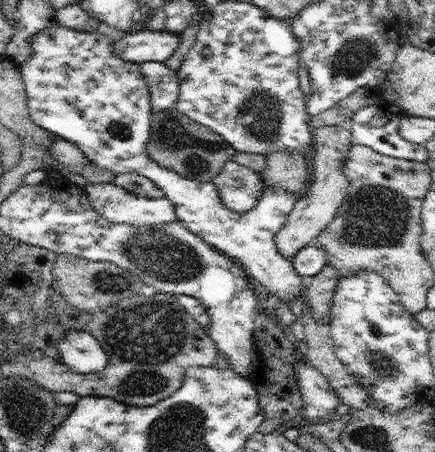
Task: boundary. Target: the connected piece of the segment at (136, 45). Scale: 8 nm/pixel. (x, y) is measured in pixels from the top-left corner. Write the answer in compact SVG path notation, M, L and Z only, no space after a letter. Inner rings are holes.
M134 31L116 40L113 51L122 60L130 62L166 62L181 41L181 34L168 31Z

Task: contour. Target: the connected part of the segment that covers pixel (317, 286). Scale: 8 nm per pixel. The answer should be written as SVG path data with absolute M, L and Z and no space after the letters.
M327 264L320 273L305 282L307 284L305 299L310 300L310 308L316 322L331 324L330 311L332 311L333 297L339 284L336 268Z

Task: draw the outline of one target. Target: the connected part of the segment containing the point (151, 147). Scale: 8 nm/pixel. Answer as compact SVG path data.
M175 106L153 112L150 138L145 147L148 156L162 168L173 170L184 178L198 182L210 182L237 153L222 136L178 112Z

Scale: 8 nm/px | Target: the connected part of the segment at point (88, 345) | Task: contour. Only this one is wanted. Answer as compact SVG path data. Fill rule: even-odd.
M82 330L66 332L58 349L62 360L72 372L88 374L102 371L108 362L106 352L98 340Z

